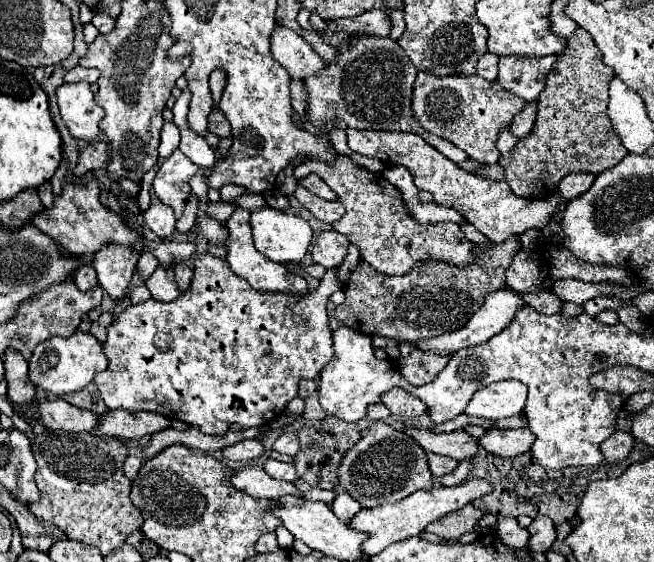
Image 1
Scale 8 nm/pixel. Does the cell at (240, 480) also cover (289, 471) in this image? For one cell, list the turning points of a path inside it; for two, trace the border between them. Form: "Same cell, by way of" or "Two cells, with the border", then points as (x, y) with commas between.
Two cells, with the border (262, 467), (271, 477), (274, 477), (278, 480), (294, 483)

